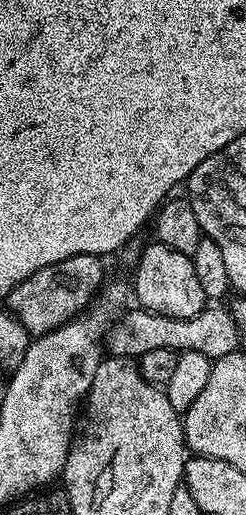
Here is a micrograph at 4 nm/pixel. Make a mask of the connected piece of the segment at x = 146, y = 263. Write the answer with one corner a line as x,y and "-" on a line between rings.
151,243
135,265
133,297
134,300
135,297
139,300
136,301
138,308
148,309
157,315
165,315
169,319
196,317
209,305
205,291
201,291
201,283
197,280
197,271
193,271
190,256
158,243

